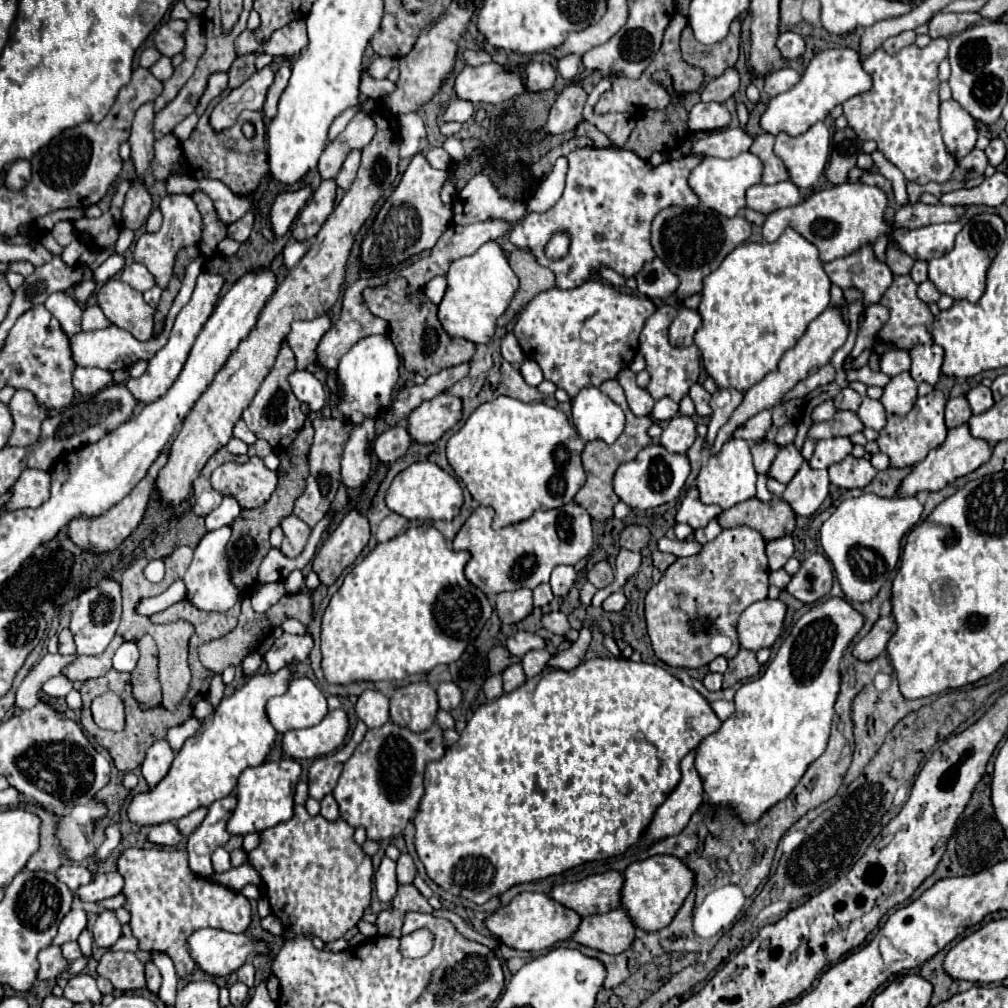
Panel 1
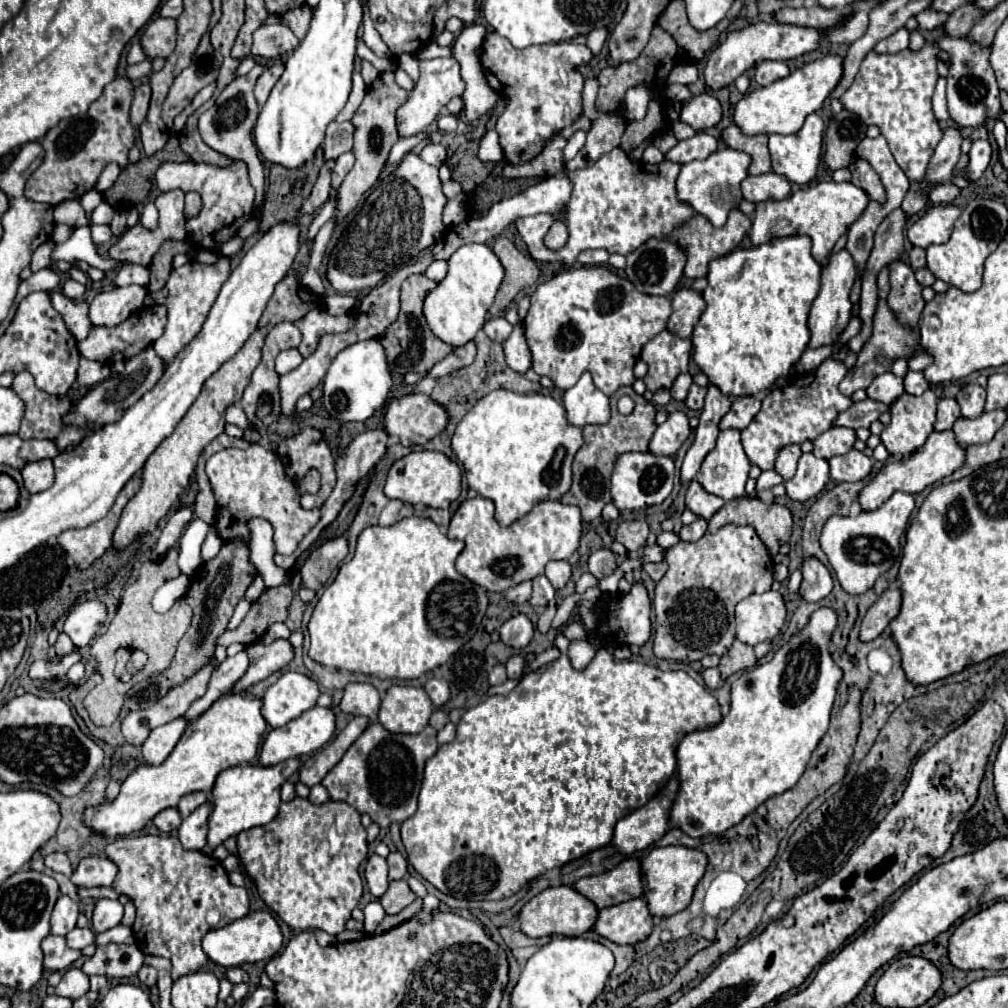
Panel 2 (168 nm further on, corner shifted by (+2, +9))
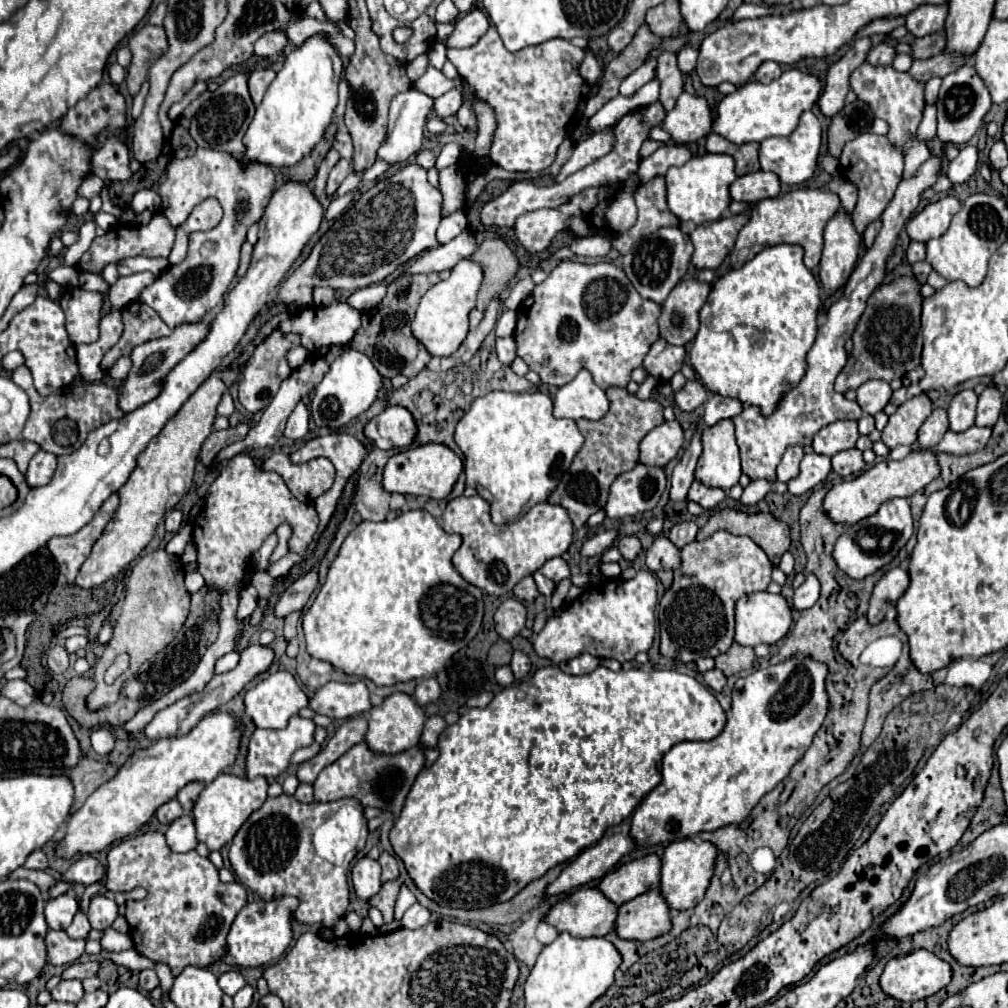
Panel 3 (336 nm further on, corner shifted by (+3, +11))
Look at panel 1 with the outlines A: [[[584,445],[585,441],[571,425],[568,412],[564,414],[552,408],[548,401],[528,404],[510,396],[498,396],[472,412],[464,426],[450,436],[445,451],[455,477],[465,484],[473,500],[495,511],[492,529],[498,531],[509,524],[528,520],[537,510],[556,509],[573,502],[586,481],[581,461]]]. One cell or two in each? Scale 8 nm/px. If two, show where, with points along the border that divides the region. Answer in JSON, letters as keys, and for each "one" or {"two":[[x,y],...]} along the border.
{"A":"one"}

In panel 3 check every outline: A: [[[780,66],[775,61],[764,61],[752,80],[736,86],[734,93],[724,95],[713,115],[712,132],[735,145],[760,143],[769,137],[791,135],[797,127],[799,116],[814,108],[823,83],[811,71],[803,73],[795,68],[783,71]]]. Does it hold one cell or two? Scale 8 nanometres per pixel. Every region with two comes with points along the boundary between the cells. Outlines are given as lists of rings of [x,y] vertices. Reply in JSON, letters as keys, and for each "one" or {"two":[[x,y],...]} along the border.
{"A":{"two":[[783,71],[776,78],[765,83],[753,79]]}}

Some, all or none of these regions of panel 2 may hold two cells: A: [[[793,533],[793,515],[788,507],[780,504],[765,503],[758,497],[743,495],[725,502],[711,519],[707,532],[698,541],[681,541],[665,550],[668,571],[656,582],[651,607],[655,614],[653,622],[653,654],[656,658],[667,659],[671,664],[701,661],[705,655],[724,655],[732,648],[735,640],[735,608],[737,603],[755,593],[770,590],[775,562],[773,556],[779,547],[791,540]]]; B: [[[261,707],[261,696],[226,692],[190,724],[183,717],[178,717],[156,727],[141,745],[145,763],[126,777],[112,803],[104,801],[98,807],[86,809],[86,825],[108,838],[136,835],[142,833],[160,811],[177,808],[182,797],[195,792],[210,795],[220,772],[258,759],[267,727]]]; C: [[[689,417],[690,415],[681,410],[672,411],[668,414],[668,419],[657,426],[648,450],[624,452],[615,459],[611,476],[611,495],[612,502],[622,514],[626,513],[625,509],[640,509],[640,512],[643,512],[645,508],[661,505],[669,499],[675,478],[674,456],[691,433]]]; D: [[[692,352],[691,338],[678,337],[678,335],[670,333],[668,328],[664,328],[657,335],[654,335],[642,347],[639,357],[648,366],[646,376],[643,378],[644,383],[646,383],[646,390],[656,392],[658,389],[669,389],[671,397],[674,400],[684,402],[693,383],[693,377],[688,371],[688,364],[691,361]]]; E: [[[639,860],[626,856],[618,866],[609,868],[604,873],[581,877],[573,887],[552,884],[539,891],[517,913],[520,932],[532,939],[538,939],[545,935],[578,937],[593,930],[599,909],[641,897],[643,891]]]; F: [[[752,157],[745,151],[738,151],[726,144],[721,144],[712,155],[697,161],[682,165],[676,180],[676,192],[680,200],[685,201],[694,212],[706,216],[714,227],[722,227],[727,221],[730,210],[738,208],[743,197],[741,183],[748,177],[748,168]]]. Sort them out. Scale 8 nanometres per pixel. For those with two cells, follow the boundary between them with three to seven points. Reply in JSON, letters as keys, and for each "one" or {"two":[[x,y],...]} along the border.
{"A":{"two":[[707,532],[714,532],[723,524],[747,524],[753,528],[772,556]]},"B":{"two":[[189,724],[180,735],[169,755],[160,764],[144,763]]},"C":{"two":[[648,450],[655,454],[668,454],[673,458]]},"D":{"two":[[688,373],[682,373],[673,382],[670,389]]},"E":{"two":[[573,887],[585,896],[598,909]]},"F":"one"}

